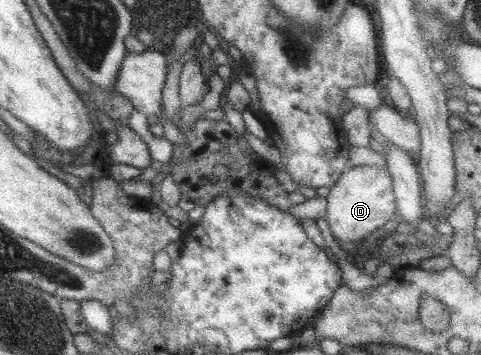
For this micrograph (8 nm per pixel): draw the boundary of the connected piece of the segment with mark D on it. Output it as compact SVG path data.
M360 165L344 170L329 188L325 221L332 237L345 249L362 242L381 225L397 218L389 173L380 166Z

